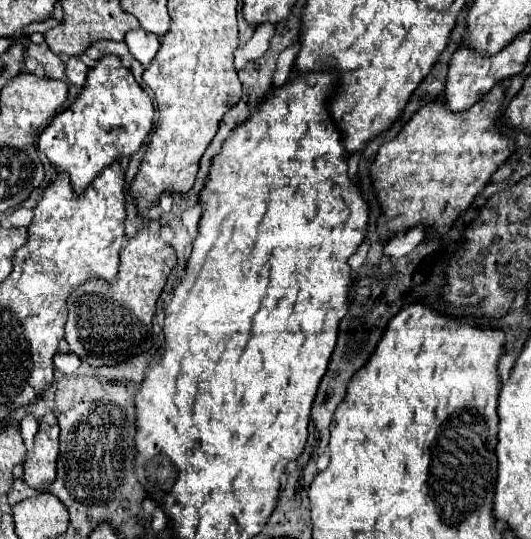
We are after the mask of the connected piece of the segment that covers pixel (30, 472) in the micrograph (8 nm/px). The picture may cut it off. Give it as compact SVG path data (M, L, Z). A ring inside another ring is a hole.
M47 412L39 424L35 446L23 462L25 484L31 488L49 486L55 480L57 454L59 454L59 426L57 418L51 412Z

